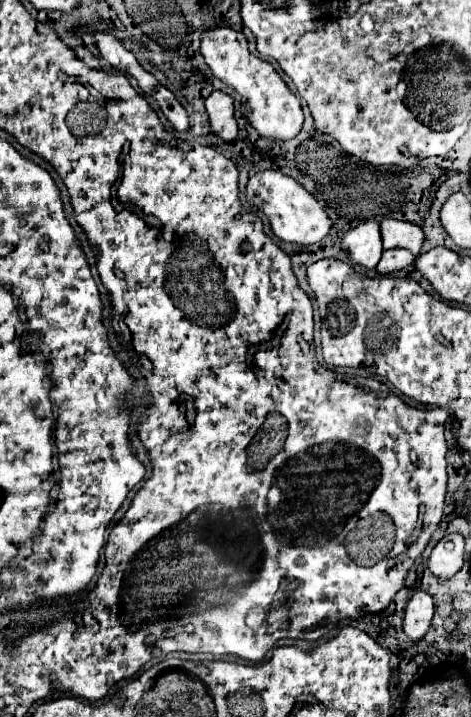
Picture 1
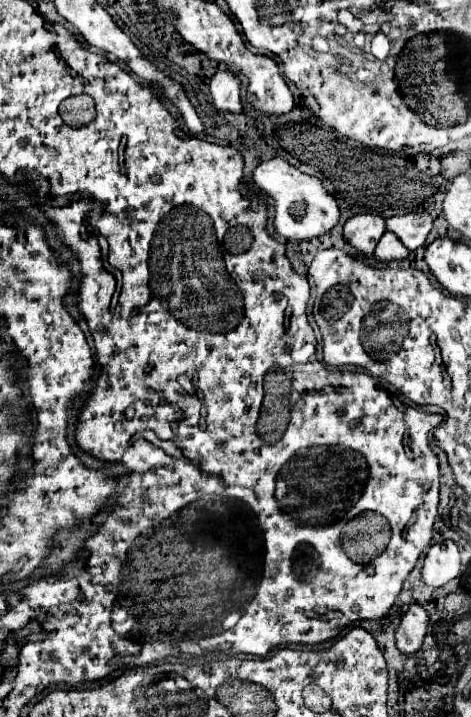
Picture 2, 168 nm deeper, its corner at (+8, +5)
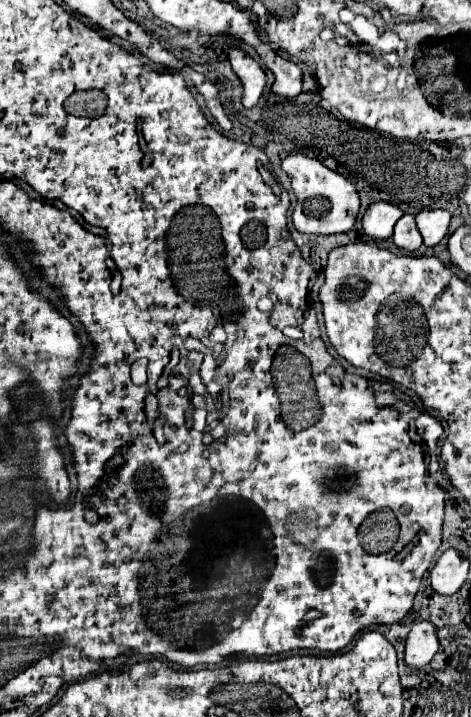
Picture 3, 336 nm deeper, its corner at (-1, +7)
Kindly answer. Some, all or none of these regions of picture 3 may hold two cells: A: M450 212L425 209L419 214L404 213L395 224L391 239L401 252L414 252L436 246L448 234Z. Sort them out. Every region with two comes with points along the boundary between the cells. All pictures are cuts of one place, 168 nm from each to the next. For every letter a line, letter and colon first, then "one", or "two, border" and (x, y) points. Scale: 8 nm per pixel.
A: two, border (415, 215), (415, 226), (418, 229), (424, 247)

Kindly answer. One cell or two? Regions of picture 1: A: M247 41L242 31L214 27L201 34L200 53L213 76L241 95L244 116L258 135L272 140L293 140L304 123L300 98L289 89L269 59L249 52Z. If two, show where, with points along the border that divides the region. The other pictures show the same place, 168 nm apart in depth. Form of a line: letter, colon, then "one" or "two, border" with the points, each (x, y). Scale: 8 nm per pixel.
A: one

